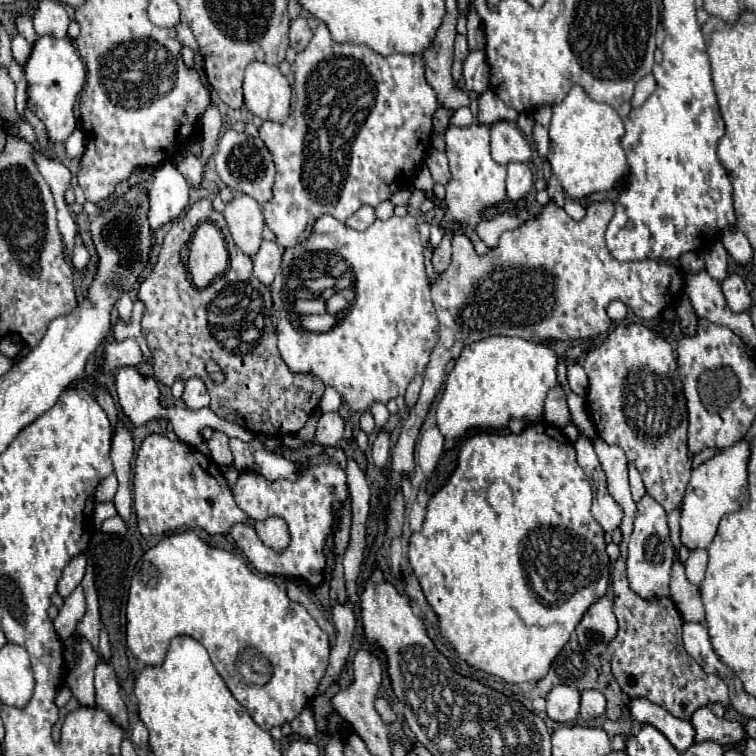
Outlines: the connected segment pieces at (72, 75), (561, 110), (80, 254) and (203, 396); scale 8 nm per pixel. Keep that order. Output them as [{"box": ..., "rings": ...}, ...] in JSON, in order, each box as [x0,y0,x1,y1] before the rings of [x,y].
[{"box":[25,36,87,144],"rings":[[[49,36],[37,38],[33,52],[25,64],[27,94],[29,94],[27,106],[39,120],[43,120],[45,130],[47,130],[47,138],[53,144],[57,144],[57,142],[63,144],[73,134],[73,130],[77,126],[73,106],[79,98],[79,92],[83,90],[85,74],[87,74],[85,64],[79,58],[79,54],[75,52],[69,38],[63,38],[63,40],[49,38]]]},{"box":[549,86,627,198],"rings":[[[573,86],[567,98],[553,106],[553,118],[549,126],[549,164],[571,198],[585,198],[595,192],[607,192],[625,174],[627,160],[623,148],[619,146],[621,136],[623,120],[619,114],[609,104],[591,100],[581,86]]]},{"box":[71,246,89,270],"rings":[[[75,246],[75,250],[73,250],[73,260],[71,260],[71,264],[73,264],[73,266],[75,266],[77,270],[85,270],[87,262],[89,262],[89,252],[85,250],[85,246]]]},{"box":[183,378,209,410],"rings":[[[189,378],[185,382],[183,400],[185,400],[187,408],[191,408],[191,410],[199,410],[199,408],[209,406],[209,390],[207,390],[203,378]]]}]

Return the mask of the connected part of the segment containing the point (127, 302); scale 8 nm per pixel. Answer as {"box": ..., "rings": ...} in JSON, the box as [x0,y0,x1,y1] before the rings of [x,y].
{"box":[117,292,133,320],"rings":[[[125,292],[125,294],[121,294],[121,298],[119,298],[119,302],[117,302],[117,312],[119,312],[121,318],[127,320],[127,318],[131,316],[131,310],[133,310],[133,302],[131,302],[129,294]]]}

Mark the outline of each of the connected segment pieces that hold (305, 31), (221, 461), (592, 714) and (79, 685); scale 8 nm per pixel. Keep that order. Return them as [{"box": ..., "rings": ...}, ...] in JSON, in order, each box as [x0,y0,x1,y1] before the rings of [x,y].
[{"box":[289,18,313,52],"rings":[[[297,18],[291,22],[291,30],[289,30],[289,40],[291,40],[291,48],[295,48],[297,52],[301,52],[309,40],[313,38],[313,32],[307,24],[305,18]]]},{"box":[207,430,233,466],"rings":[[[215,430],[213,438],[207,440],[207,446],[211,450],[211,458],[219,464],[219,466],[227,466],[227,464],[233,464],[233,456],[231,456],[231,450],[229,450],[229,444],[227,444],[227,436],[219,430]]]},{"box":[581,690,605,720],"rings":[[[583,690],[581,692],[581,712],[583,720],[591,720],[605,714],[605,696],[599,690]]]},{"box":[67,638,99,706],"rings":[[[81,638],[77,642],[77,652],[79,652],[79,662],[77,666],[69,672],[67,676],[67,686],[71,688],[73,696],[79,700],[81,706],[95,706],[95,688],[93,688],[93,670],[99,662],[95,650],[91,644]]]}]

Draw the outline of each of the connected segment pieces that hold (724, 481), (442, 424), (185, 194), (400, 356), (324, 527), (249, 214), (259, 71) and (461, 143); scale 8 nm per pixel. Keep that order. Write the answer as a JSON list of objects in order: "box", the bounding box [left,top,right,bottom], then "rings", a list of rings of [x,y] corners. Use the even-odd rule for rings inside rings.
[{"box":[681,438,751,550],"rings":[[[741,438],[733,446],[719,450],[719,454],[705,460],[691,472],[691,480],[681,506],[681,542],[689,550],[707,548],[717,534],[721,516],[741,510],[749,504],[749,490],[747,490],[749,454],[751,454],[751,440]]]},{"box":[437,336,557,438],"rings":[[[493,336],[463,348],[453,372],[447,376],[443,398],[437,406],[437,428],[445,438],[461,438],[471,428],[505,428],[511,418],[527,418],[537,422],[543,414],[547,392],[557,386],[557,354],[545,346],[523,338]]]},{"box":[149,162,189,230],"rings":[[[169,162],[161,164],[159,168],[153,170],[153,182],[149,186],[149,226],[151,230],[159,230],[163,224],[175,220],[187,206],[189,202],[189,184],[181,176],[177,168],[173,168]]]},{"box":[271,214,439,412],"rings":[[[329,214],[317,218],[311,236],[303,244],[285,250],[281,268],[271,288],[273,302],[279,310],[279,354],[289,366],[289,370],[295,374],[311,374],[319,378],[325,386],[335,388],[353,410],[365,412],[373,402],[387,404],[391,398],[405,394],[405,388],[415,378],[415,374],[425,372],[429,354],[437,346],[439,320],[431,302],[423,264],[423,244],[419,240],[419,228],[413,216],[391,216],[385,222],[375,220],[363,232],[349,230],[345,224],[337,222],[337,218]],[[293,276],[297,276],[301,282],[317,280],[321,276],[333,276],[337,280],[335,290],[349,300],[349,308],[329,332],[307,332],[293,320],[291,306],[295,300],[287,296],[287,282]]]},{"box":[231,462,349,586],"rings":[[[321,462],[317,466],[311,466],[297,482],[289,480],[275,480],[269,482],[257,472],[241,472],[237,484],[233,486],[233,496],[241,510],[253,520],[265,520],[269,516],[279,516],[287,522],[291,532],[291,544],[285,552],[275,554],[271,548],[267,548],[259,538],[257,532],[247,524],[237,524],[231,530],[231,536],[235,538],[237,546],[245,552],[249,562],[263,574],[277,574],[277,576],[299,576],[311,582],[313,586],[321,584],[323,580],[323,568],[325,568],[325,556],[323,546],[327,536],[333,532],[333,502],[343,502],[349,496],[345,472],[335,466]]]},{"box":[223,194,265,256],"rings":[[[235,194],[235,198],[227,202],[223,216],[227,220],[227,226],[235,244],[247,256],[257,254],[263,242],[261,232],[265,228],[265,218],[261,214],[259,202],[255,202],[247,194]]]},{"box":[243,62,291,122],"rings":[[[251,62],[243,82],[245,106],[253,116],[269,122],[285,122],[289,116],[291,86],[277,66]]]},{"box":[443,122,505,254],"rings":[[[473,122],[467,128],[447,128],[445,132],[445,142],[447,142],[447,158],[449,158],[449,166],[451,166],[451,182],[447,184],[447,212],[443,218],[443,226],[451,220],[457,220],[461,224],[469,224],[469,226],[461,226],[461,230],[475,242],[475,250],[479,254],[485,254],[489,250],[489,246],[485,246],[485,242],[481,242],[473,230],[473,226],[481,220],[479,212],[483,208],[495,206],[499,202],[503,202],[505,196],[505,166],[497,164],[491,154],[489,154],[489,126],[477,124]]]}]

